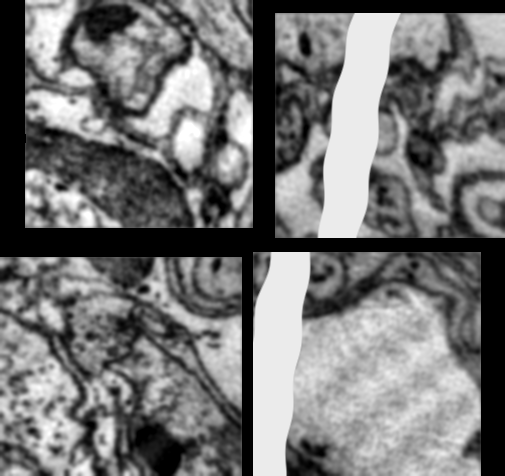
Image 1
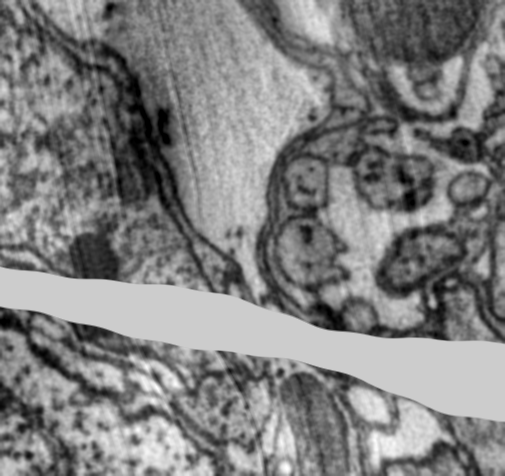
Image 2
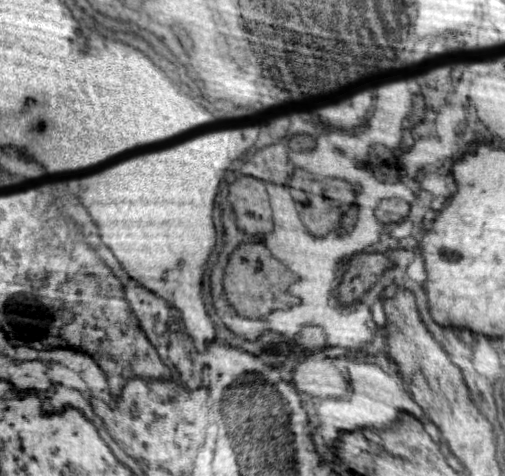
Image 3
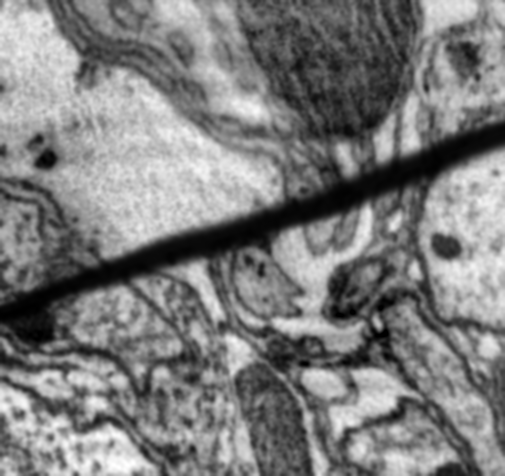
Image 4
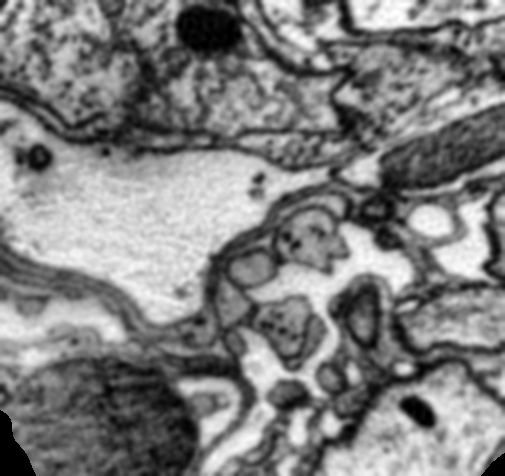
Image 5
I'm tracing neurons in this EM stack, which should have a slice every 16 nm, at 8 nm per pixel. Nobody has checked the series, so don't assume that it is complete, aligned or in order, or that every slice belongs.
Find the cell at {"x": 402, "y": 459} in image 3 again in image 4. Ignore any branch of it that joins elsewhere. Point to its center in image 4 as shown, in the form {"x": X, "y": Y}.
{"x": 413, "y": 456}

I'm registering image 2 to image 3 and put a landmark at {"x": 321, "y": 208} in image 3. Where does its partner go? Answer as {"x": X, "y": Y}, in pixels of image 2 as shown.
{"x": 388, "y": 182}

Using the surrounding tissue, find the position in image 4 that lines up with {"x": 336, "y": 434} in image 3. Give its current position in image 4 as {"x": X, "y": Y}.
{"x": 345, "y": 435}

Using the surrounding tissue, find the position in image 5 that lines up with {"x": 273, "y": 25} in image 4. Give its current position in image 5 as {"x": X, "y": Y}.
{"x": 65, "y": 394}

